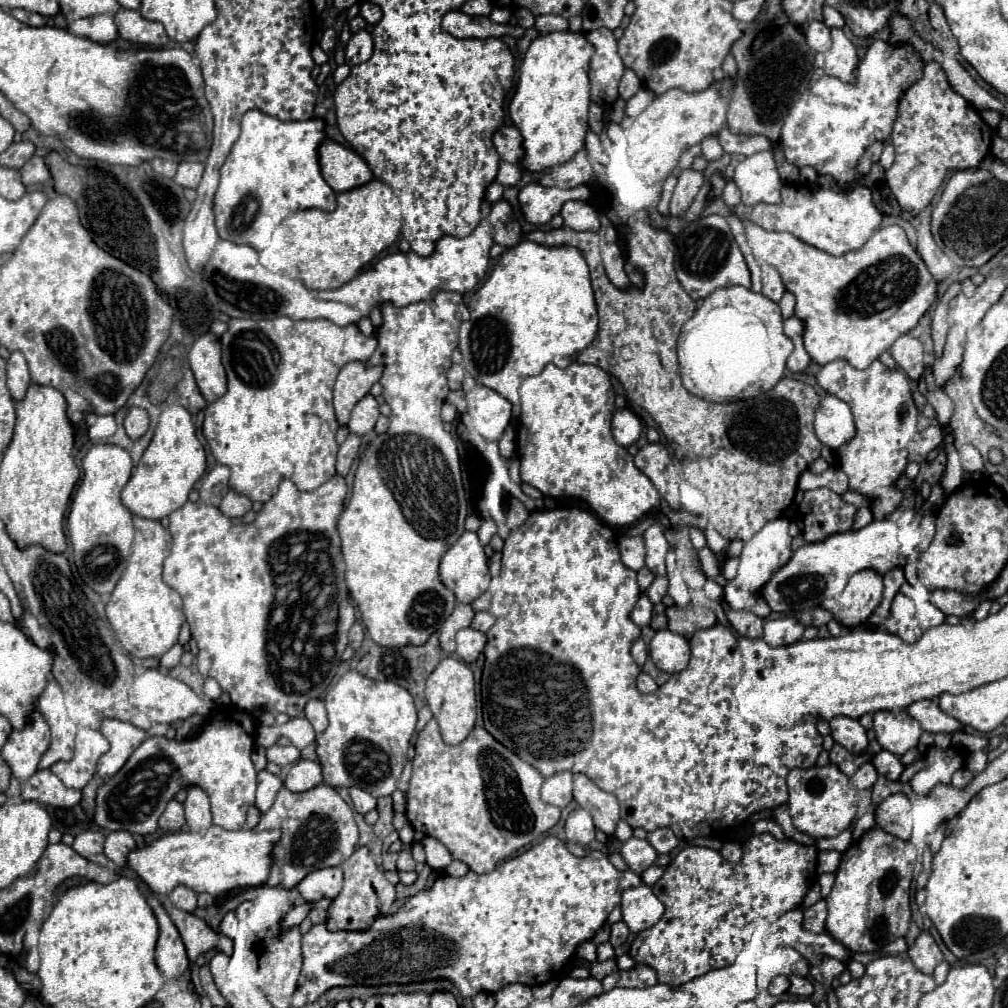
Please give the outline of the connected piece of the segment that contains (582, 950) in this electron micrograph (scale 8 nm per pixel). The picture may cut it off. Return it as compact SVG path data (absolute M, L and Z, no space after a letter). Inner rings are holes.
M592 940L582 942L582 944L578 946L578 950L576 950L576 956L578 956L578 958L584 958L584 960L588 960L588 962L594 962L594 960L596 960L596 944L594 944Z

